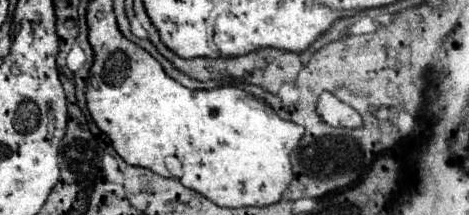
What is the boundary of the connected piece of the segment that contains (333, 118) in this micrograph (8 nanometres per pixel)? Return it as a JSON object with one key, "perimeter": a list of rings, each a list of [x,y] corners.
{"perimeter":[[[328,91],[321,94],[317,103],[317,113],[330,126],[345,126],[345,128],[363,126],[361,116],[351,106],[347,106],[341,100],[337,100]]]}

